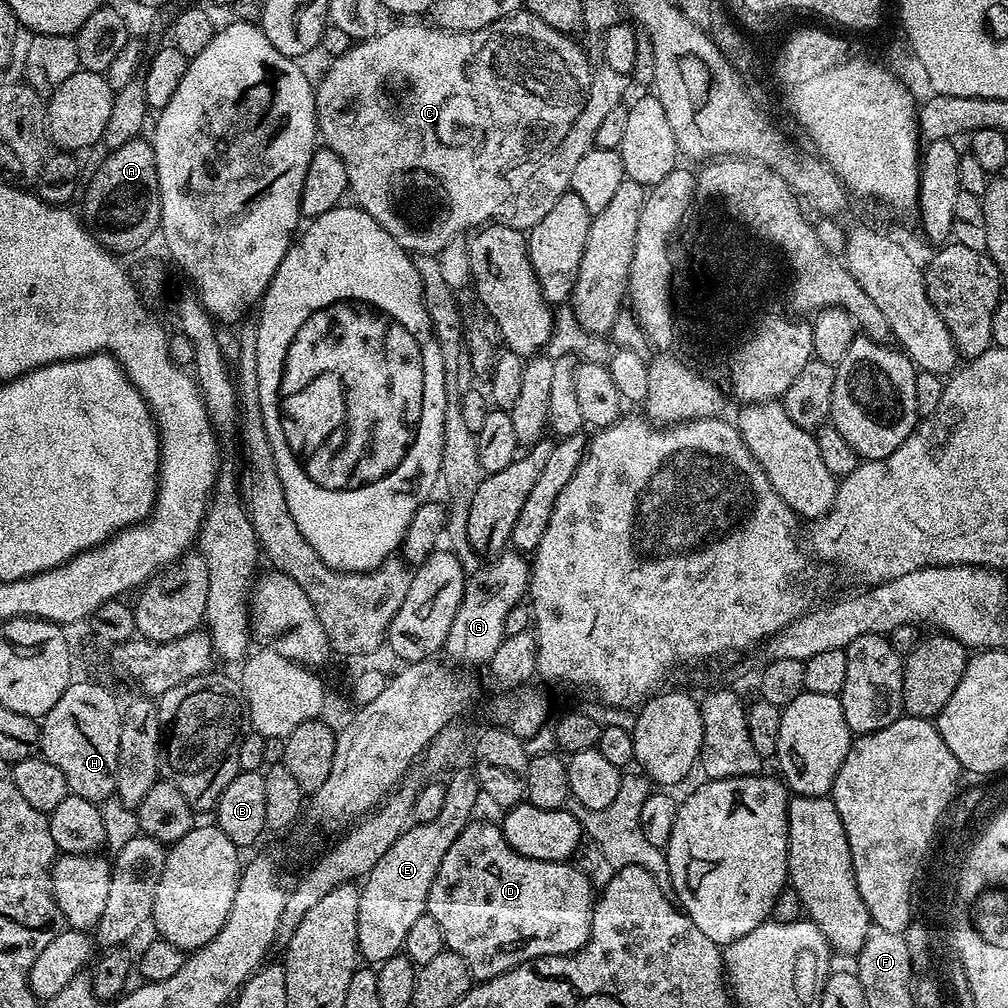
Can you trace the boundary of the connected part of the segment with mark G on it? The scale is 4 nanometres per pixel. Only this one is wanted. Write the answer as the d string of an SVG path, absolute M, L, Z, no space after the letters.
M505 550L489 564L492 564L489 568L481 566L467 577L458 614L454 614L454 622L450 626L450 634L443 647L443 651L448 652L449 661L487 665L494 650L498 650L506 635L504 630L506 614L510 614L510 610L514 610L525 599L530 564L521 553Z

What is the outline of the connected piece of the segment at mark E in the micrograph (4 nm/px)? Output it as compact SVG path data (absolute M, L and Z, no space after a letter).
M471 767L459 768L451 773L453 776L444 784L446 803L434 822L409 826L398 842L394 842L394 846L390 846L390 850L386 850L386 854L374 862L359 885L356 950L363 959L365 956L369 960L365 960L369 965L379 966L403 949L410 926L414 926L414 922L427 913L428 891L434 882L434 874L438 874L438 866L442 866L442 858L446 858L446 850L454 846L454 838L458 838L458 834L462 834L464 827L474 819L472 811L476 803L482 800L480 783Z

